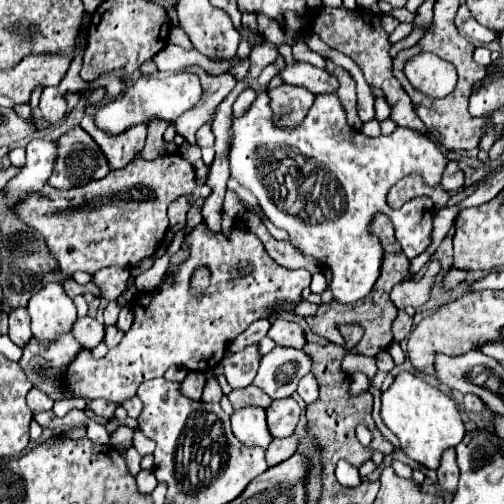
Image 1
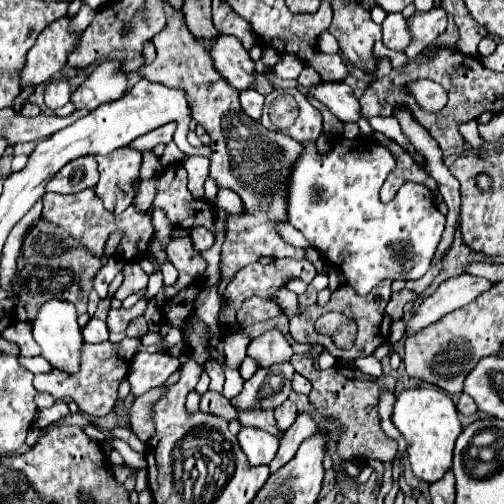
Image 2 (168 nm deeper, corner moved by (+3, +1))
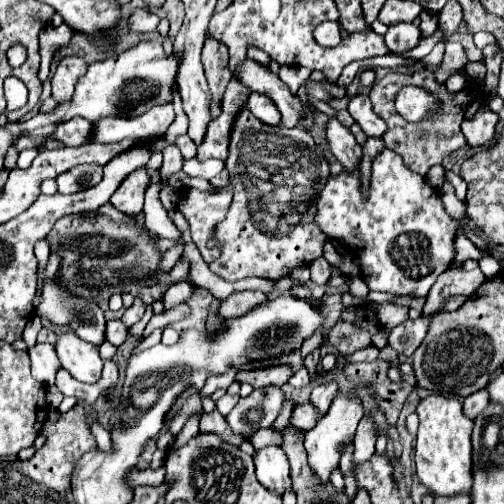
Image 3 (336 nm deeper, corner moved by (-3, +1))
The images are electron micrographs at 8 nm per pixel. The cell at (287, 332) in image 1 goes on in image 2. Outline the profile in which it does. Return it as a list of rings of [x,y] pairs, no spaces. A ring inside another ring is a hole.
[[[278,330],[266,332],[264,336],[252,340],[248,346],[248,356],[256,360],[258,368],[268,368],[270,364],[290,362],[292,354],[294,354],[292,346]]]

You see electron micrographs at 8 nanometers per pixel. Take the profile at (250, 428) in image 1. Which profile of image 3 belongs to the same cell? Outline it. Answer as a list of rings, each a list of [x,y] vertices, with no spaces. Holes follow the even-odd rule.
[[[264,446],[256,450],[254,466],[256,466],[256,476],[260,484],[264,484],[266,488],[278,490],[282,494],[286,488],[292,486],[288,476],[290,464],[280,446]]]

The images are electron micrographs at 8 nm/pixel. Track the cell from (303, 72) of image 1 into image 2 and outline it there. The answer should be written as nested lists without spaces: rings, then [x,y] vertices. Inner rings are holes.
[[[324,82],[316,88],[310,88],[310,94],[318,98],[332,114],[336,114],[344,124],[360,120],[360,104],[352,88],[344,82]]]

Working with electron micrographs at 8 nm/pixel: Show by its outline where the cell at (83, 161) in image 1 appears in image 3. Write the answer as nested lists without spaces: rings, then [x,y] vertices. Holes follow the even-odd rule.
[[[80,164],[70,168],[68,172],[56,176],[58,192],[60,194],[74,194],[84,188],[92,188],[102,180],[102,166],[100,164]]]

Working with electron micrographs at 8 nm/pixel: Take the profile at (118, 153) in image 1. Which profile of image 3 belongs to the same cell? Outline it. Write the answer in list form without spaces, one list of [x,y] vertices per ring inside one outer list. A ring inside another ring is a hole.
[[[138,168],[134,170],[132,174],[128,174],[120,188],[112,194],[110,202],[114,204],[116,210],[124,212],[124,214],[130,214],[130,216],[136,216],[142,212],[142,206],[144,206],[144,192],[150,184],[150,174],[148,174],[148,168]]]

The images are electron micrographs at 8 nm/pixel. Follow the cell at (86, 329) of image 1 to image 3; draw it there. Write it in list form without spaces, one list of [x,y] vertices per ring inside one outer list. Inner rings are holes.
[[[108,320],[106,322],[106,342],[120,346],[126,340],[126,326],[120,320]]]

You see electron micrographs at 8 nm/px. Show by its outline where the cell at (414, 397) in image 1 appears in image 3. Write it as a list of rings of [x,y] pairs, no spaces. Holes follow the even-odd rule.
[[[430,394],[416,406],[420,420],[416,438],[416,476],[436,496],[468,494],[472,486],[472,446],[470,432],[474,422],[462,414],[458,398],[446,398],[442,394]]]

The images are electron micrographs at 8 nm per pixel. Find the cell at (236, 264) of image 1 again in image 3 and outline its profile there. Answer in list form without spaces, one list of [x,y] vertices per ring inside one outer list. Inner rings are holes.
[[[324,258],[314,260],[310,266],[310,280],[316,284],[326,284],[330,278],[330,264]]]

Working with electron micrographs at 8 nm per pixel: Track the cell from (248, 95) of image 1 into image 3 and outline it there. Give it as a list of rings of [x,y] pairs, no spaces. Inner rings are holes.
[[[252,92],[248,96],[248,108],[264,124],[270,124],[270,126],[278,126],[280,124],[280,112],[278,112],[276,104],[272,104],[272,100],[268,96]]]

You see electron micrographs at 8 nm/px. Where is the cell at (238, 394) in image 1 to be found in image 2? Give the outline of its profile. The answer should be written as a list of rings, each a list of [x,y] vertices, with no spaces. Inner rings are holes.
[[[248,410],[248,412],[240,412],[240,424],[242,426],[252,426],[252,428],[262,428],[266,432],[270,432],[272,436],[276,436],[278,440],[282,440],[282,432],[278,432],[276,420],[272,410]]]

